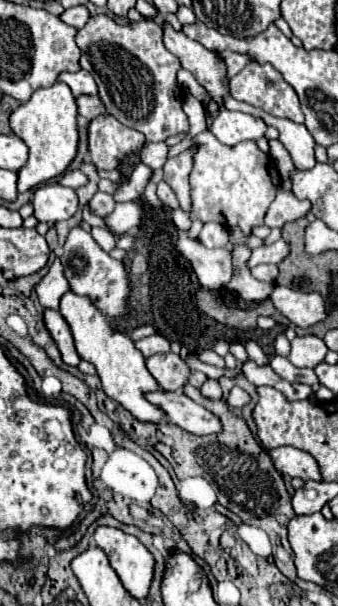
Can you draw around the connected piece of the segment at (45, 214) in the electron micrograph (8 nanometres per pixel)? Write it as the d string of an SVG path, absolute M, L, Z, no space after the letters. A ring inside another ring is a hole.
M59 183L41 185L35 191L35 197L31 203L35 207L33 215L39 221L45 221L49 225L71 219L75 215L75 211L79 209L77 193L71 187L63 187Z

